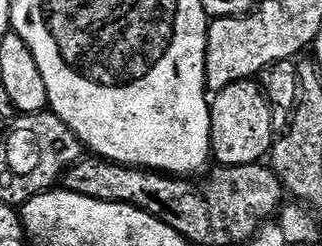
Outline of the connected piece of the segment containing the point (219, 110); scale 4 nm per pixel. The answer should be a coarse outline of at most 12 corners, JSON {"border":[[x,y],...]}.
{"border":[[262,84],[214,94],[211,152],[220,166],[271,152],[273,114]]}

